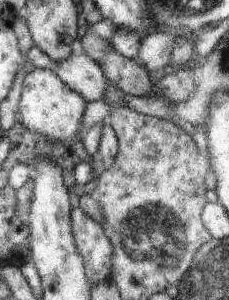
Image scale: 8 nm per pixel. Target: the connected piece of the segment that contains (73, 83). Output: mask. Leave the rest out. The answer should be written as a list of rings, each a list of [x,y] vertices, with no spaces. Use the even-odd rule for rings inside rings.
[[[33,45],[25,58],[32,61],[35,68],[46,68],[54,72],[70,90],[78,92],[87,104],[104,98],[109,83],[100,66],[86,54],[78,56],[71,53],[64,62],[56,62],[48,58],[38,46]]]

